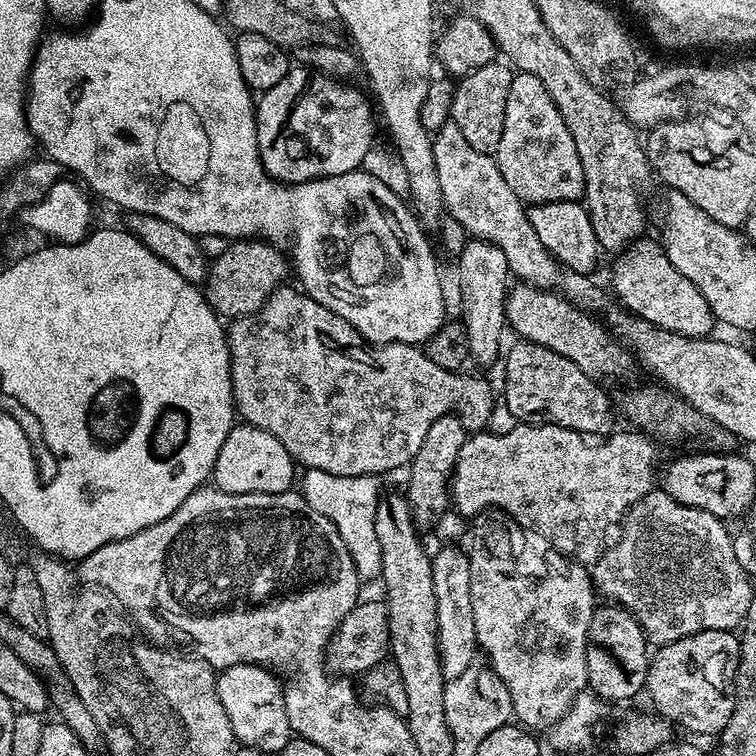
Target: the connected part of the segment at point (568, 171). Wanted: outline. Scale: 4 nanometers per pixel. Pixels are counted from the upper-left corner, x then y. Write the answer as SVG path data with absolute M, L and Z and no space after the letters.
M516 72L510 82L510 94L506 94L506 118L502 126L502 142L498 142L494 159L506 186L525 205L546 204L548 202L579 201L584 195L582 161L578 158L578 149L563 121L554 101L546 92L546 86L534 74Z

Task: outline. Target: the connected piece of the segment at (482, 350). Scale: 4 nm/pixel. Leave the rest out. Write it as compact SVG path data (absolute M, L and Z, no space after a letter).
M469 239L462 254L458 258L460 264L456 268L455 279L460 290L459 319L466 330L468 355L471 363L492 364L501 359L500 331L505 331L506 317L504 304L508 300L510 289L510 273L506 256L498 246L485 240Z

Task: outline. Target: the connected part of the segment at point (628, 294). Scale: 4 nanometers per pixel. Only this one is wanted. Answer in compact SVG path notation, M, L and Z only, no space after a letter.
M647 238L633 240L623 249L612 264L612 288L621 305L634 316L641 316L646 322L654 322L674 334L708 338L713 335L714 317L702 290L690 282L670 262L663 247Z

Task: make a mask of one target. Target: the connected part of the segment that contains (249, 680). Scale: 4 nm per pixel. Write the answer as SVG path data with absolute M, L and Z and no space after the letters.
M235 664L223 669L216 678L218 702L230 718L232 735L241 745L261 748L266 754L279 754L293 739L294 733L286 718L284 690L275 671L263 664Z

